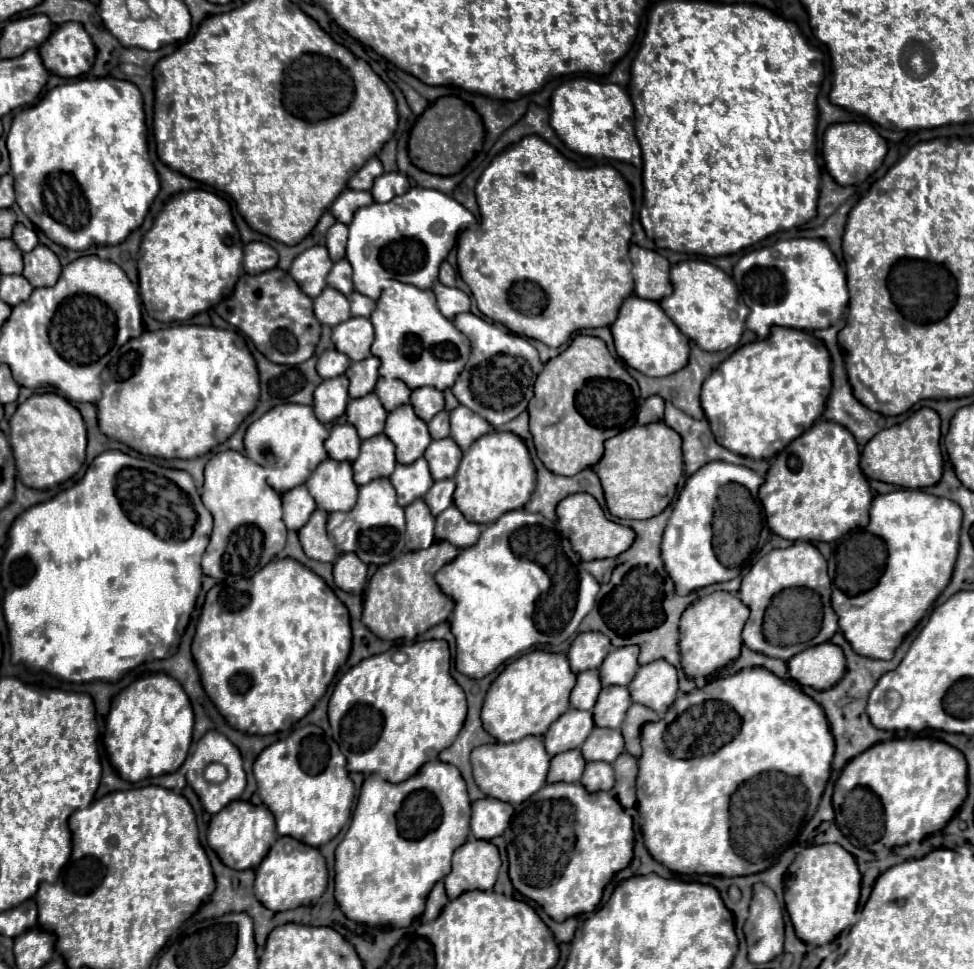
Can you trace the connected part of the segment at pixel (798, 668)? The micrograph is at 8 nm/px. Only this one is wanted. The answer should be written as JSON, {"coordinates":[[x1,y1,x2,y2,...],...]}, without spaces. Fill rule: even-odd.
{"coordinates":[[826,641,808,647,788,661,788,673,798,685,808,685,816,691,834,687,846,671,846,659,838,645]]}

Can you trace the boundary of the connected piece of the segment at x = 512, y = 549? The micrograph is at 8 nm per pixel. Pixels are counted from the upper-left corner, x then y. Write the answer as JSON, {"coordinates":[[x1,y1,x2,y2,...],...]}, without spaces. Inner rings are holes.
{"coordinates":[[524,509,508,511,508,513,504,513,496,523,486,525,486,527,482,529,482,535,480,535,480,539,478,539,476,545,472,545,472,547,468,547,468,549,462,549,462,553,458,553,458,557,456,557,452,563,444,565,444,567,436,573,436,583,440,585,442,593,448,595,448,597,452,597,452,601,454,601,454,611,452,611,452,615,450,615,450,631,452,631,452,635,456,637,456,669,458,669,460,673,464,673,466,677,470,677,470,679,482,679,482,677,490,675,490,673,496,671,504,661,516,657,518,653,524,653,524,651,532,649,534,645,560,645,560,643,564,643,568,637,572,637,572,635,576,633,576,629,578,629,578,625,582,623,582,619,594,609,596,593,598,593,598,589,600,589,598,581,596,581,588,571,584,571,584,569,580,567,580,555,578,555,576,551,572,551,570,541,558,531,556,523,550,521,550,519,546,519,546,517,540,515,540,513,528,513,528,511,524,511]]}

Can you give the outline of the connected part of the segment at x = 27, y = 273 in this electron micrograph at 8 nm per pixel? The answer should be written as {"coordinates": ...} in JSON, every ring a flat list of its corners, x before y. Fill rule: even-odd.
{"coordinates":[[38,245,30,253,24,253,24,277,32,287,52,287,60,277,58,257,44,245]]}

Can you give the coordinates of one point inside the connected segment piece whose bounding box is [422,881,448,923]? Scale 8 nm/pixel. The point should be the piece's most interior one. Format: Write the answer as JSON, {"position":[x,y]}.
{"position":[437,899]}

